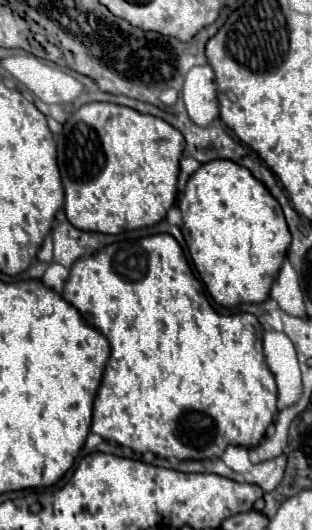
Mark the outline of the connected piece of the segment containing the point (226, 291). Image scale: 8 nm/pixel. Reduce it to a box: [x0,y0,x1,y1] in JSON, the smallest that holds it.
[178,159,290,307]

